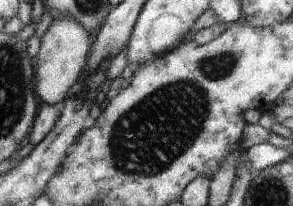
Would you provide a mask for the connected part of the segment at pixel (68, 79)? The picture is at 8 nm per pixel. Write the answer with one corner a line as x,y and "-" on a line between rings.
74,16
53,19
53,23
43,36
41,51
36,58
38,94
41,103
62,105
74,84
85,72
94,44
94,35
90,34
86,26
80,24

